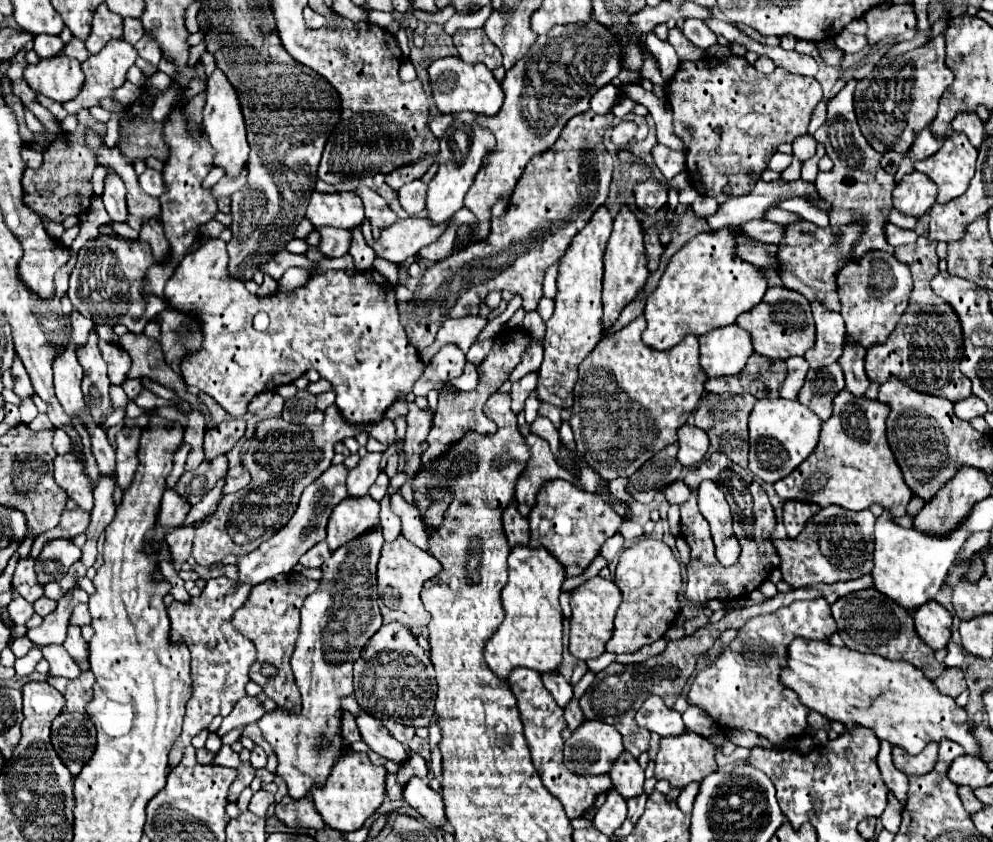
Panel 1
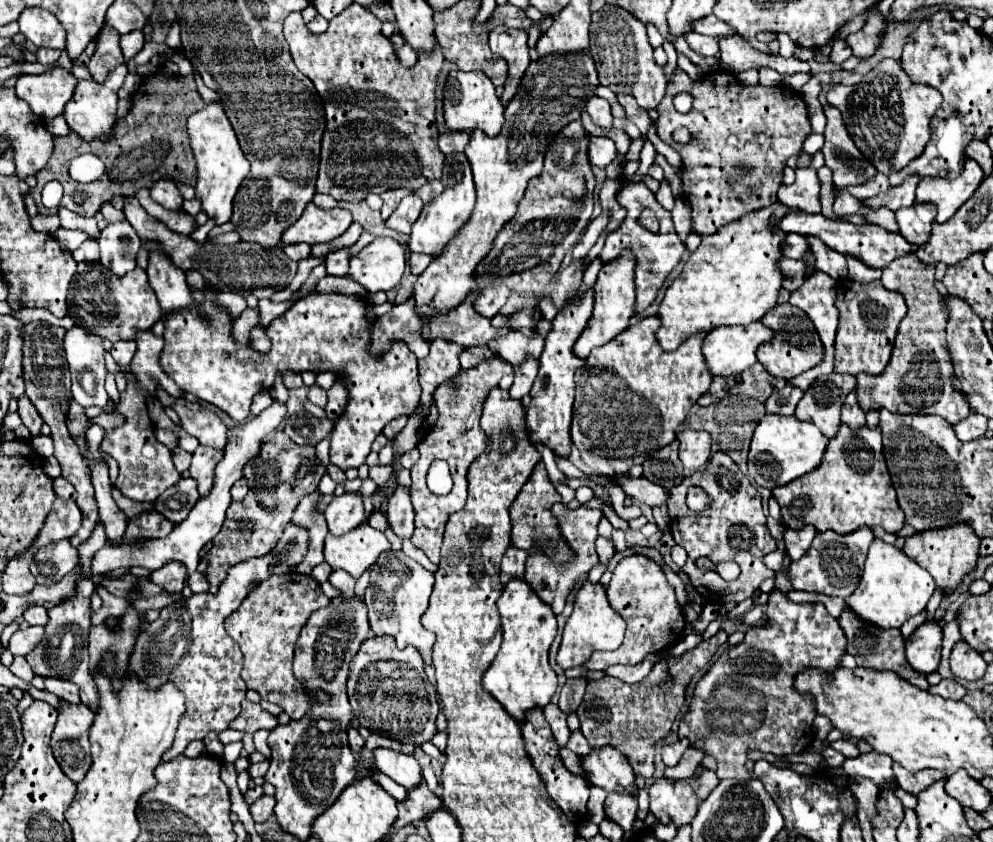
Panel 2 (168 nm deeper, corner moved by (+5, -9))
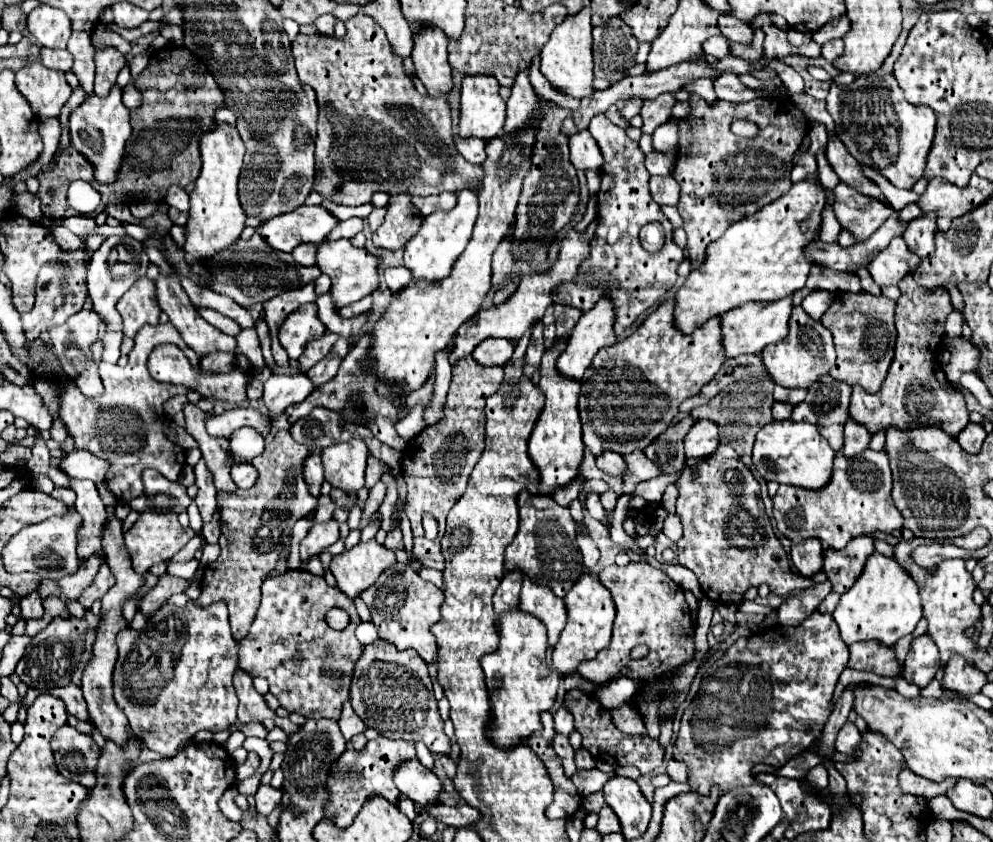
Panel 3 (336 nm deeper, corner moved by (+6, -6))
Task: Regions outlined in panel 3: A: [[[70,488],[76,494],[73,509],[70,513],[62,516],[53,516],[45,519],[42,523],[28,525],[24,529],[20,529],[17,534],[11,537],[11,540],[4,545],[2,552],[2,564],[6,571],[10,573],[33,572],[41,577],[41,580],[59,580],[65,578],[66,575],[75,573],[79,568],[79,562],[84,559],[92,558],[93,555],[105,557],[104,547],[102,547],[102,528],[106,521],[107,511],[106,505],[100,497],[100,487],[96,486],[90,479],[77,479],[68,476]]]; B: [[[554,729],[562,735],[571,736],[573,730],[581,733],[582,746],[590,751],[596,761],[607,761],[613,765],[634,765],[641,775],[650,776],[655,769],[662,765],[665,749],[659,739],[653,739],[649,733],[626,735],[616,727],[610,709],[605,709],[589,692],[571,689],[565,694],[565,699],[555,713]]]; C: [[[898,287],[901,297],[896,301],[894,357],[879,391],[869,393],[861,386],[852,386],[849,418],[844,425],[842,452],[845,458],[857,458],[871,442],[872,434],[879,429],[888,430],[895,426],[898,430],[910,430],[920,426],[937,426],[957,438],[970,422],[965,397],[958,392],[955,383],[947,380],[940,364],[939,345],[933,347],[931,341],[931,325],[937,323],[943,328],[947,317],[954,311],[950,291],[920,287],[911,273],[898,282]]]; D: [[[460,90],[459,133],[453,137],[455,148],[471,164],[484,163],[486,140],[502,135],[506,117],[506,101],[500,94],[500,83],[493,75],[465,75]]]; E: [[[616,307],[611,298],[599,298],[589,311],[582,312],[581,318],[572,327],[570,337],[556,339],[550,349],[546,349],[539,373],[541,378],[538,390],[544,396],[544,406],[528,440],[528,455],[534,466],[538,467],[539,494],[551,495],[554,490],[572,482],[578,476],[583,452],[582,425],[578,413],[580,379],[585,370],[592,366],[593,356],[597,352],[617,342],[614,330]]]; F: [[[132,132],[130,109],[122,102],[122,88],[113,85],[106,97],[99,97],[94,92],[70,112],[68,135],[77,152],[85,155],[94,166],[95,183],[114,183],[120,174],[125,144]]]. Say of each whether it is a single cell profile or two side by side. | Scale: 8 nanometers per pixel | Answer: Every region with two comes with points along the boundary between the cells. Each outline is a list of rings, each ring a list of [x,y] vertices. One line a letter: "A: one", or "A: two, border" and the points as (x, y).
A: two, border (73, 509), (80, 517), (80, 525), (75, 533), (77, 541), (75, 552), (81, 560)
B: two, border (564, 699), (565, 706), (573, 717), (574, 729)
C: two, border (849, 416), (863, 425), (871, 434)
D: two, border (458, 134), (464, 137), (473, 136), (485, 140)
E: two, border (568, 337), (566, 345), (556, 359), (556, 368), (563, 374), (579, 380)
F: one

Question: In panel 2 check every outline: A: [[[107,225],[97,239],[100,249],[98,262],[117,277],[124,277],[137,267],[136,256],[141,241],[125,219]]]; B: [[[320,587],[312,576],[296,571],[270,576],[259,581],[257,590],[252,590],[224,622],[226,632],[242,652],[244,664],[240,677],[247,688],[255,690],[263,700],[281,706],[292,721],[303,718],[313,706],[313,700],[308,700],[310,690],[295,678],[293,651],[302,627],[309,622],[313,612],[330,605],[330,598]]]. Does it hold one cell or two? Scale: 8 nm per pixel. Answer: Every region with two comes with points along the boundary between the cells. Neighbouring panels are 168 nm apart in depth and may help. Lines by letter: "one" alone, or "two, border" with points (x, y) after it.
A: one
B: one

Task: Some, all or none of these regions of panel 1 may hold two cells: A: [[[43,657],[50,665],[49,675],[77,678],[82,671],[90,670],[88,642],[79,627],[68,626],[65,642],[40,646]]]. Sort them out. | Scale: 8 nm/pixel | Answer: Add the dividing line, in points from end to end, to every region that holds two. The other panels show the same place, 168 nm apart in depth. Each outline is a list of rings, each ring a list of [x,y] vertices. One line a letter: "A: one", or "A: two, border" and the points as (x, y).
A: two, border (62, 643), (62, 646), (82, 670)

